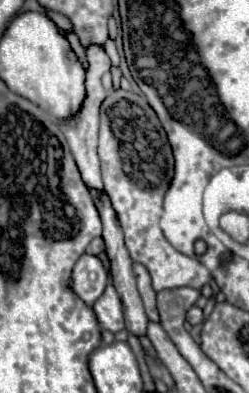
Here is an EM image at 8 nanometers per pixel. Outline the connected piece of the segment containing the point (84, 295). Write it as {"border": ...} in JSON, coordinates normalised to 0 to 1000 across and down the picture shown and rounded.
{"border":[[[333,644],[293,679],[293,740],[349,771],[373,776],[430,730],[438,700],[398,654]]]}

